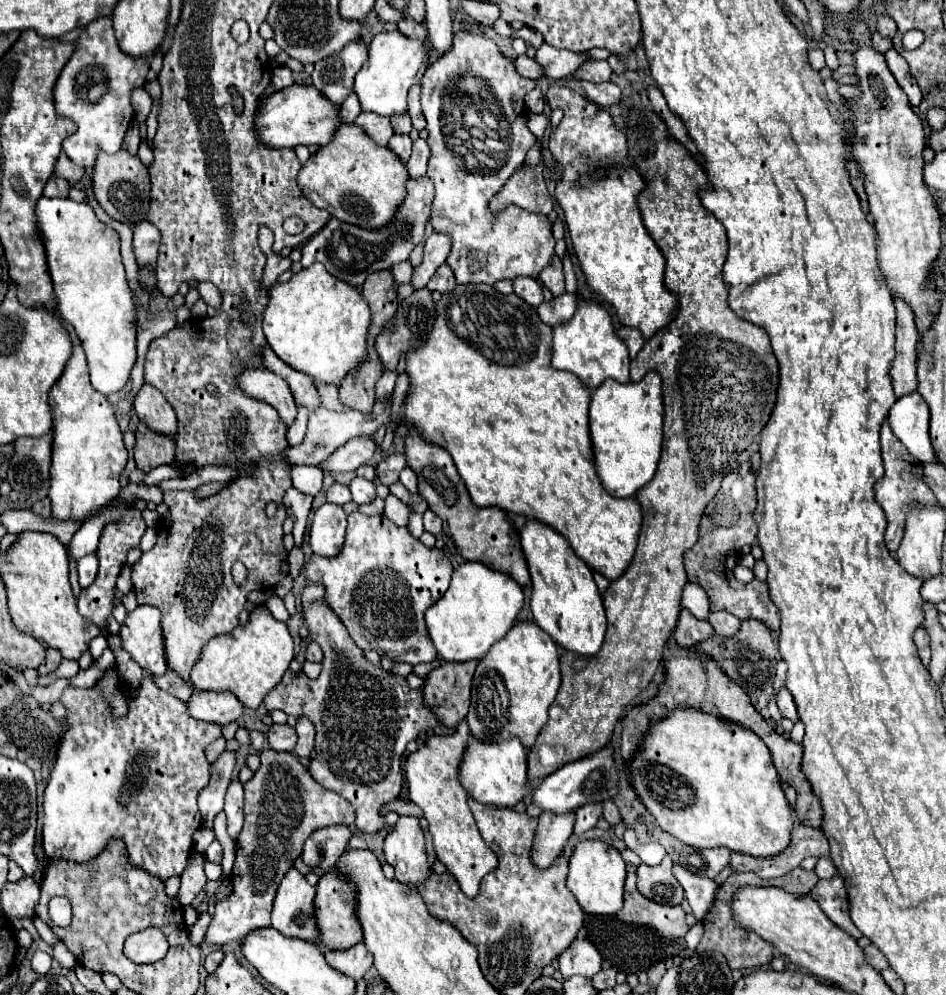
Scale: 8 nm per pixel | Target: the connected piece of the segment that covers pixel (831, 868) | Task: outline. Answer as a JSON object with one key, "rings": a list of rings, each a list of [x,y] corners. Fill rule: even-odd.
{"rings":[[[820,858],[814,870],[816,870],[818,878],[832,878],[832,876],[836,876],[836,866],[832,864],[830,858]]]}

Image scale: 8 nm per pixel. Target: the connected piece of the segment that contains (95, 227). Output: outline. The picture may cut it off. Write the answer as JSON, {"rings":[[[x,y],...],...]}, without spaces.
{"rings":[[[40,198],[36,206],[40,236],[46,246],[46,258],[50,268],[50,278],[54,282],[54,292],[58,298],[60,316],[70,322],[82,342],[82,348],[90,366],[92,386],[102,394],[120,392],[130,372],[136,364],[136,326],[134,326],[134,300],[126,282],[122,258],[120,258],[120,238],[118,232],[100,222],[88,204],[78,204],[70,198]]]}

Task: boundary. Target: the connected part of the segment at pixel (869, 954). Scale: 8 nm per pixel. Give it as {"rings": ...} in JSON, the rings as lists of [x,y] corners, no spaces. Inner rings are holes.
{"rings":[[[870,944],[866,950],[866,958],[868,958],[868,964],[872,966],[872,968],[876,968],[878,972],[880,970],[886,970],[888,968],[888,960],[886,960],[886,956],[874,946],[874,944]]]}

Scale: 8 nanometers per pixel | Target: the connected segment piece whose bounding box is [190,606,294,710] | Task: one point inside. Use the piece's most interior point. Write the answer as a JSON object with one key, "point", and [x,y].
{"point":[249,662]}

